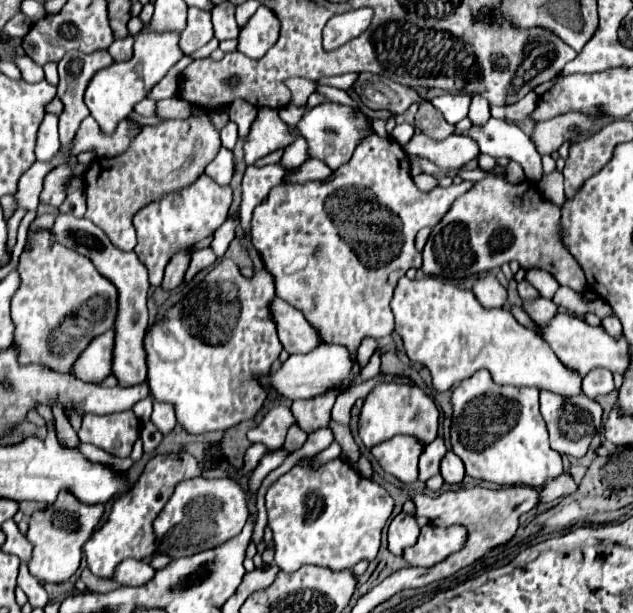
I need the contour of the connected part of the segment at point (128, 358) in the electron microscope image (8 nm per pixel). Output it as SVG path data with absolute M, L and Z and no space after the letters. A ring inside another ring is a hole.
M57 214L53 226L49 228L51 240L59 242L83 256L87 256L93 266L117 288L117 318L115 318L115 344L113 344L113 376L117 378L117 386L133 386L145 382L145 350L141 348L141 340L149 326L147 314L147 292L149 280L145 266L137 260L135 252L121 252L111 244L111 240L87 218L75 218L71 214Z

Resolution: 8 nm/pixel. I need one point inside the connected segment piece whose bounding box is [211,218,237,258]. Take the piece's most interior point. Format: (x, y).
(224, 235)

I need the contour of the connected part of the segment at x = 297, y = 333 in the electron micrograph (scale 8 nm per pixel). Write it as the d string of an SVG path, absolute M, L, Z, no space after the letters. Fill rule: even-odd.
M275 298L269 304L269 310L271 310L271 318L277 326L279 340L289 354L309 352L309 348L315 348L319 344L317 334L313 332L313 328L309 328L305 316L301 316L301 312L297 308Z

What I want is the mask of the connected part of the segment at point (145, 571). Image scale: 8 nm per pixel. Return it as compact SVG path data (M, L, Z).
M123 560L113 572L113 580L121 586L141 586L153 578L153 568L147 560Z

